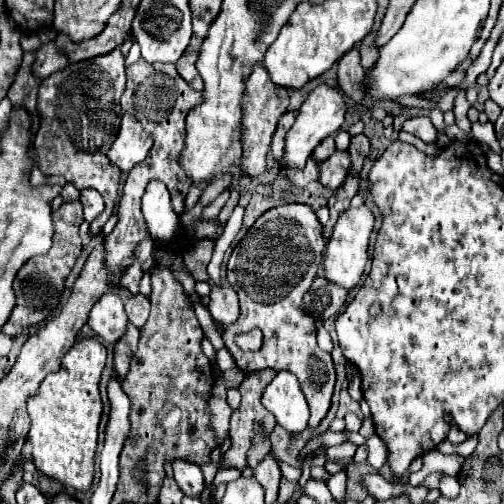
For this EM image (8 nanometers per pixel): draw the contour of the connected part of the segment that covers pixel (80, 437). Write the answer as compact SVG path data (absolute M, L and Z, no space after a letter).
M80 338L66 354L66 364L58 372L50 372L42 380L38 392L28 400L28 414L32 418L28 440L32 444L36 468L64 486L82 492L90 488L94 478L94 452L102 414L98 382L104 364L104 344L98 338Z

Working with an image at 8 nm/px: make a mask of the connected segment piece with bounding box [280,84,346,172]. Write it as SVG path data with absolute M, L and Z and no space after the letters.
M324 84L314 88L308 94L308 98L304 100L302 108L298 110L296 122L292 124L292 128L286 134L286 148L284 148L284 158L280 160L280 172L286 170L288 166L302 168L302 164L306 164L306 160L314 152L316 144L320 144L326 136L334 136L340 130L340 126L344 122L344 114L346 114L346 104L334 88L328 88Z

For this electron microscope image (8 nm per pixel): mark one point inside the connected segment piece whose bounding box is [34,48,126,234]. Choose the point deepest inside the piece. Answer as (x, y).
(79, 107)

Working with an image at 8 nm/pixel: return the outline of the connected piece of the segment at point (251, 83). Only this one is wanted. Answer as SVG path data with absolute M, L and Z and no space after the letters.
M256 64L252 74L246 80L246 100L244 100L244 150L246 150L246 158L244 158L244 168L246 172L250 172L250 176L258 176L266 170L266 154L270 150L270 142L272 142L272 134L276 130L278 118L288 110L288 90L286 88L278 88L278 84L274 84L266 72L266 68L262 64Z

